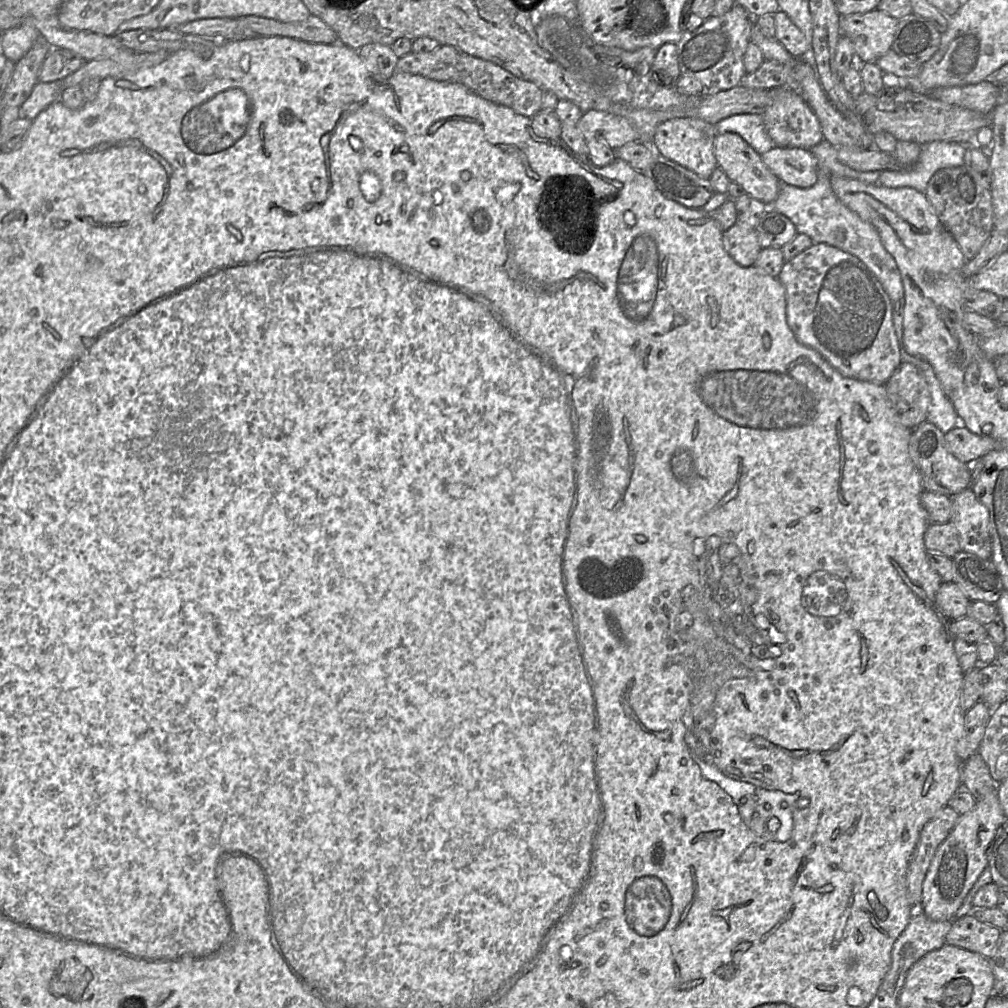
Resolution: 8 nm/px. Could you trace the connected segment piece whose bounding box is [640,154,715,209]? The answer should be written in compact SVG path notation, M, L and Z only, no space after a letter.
M659 154L640 172L652 180L665 198L688 208L701 209L715 194L709 179Z

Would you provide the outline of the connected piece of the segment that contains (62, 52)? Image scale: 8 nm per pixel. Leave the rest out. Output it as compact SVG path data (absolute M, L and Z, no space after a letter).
M51 47L39 72L39 82L53 82L63 79L79 70L86 60L64 48Z

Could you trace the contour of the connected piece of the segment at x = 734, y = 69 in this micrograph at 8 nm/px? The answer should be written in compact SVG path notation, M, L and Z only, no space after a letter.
M736 4L724 15L710 17L698 29L683 31L677 43L680 74L699 80L705 92L726 91L740 85L746 75L743 57L750 43L754 23L755 19Z

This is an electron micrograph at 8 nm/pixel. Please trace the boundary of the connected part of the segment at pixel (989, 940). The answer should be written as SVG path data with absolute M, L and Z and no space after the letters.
M972 912L954 921L946 935L946 944L991 958L1001 929L977 920Z

